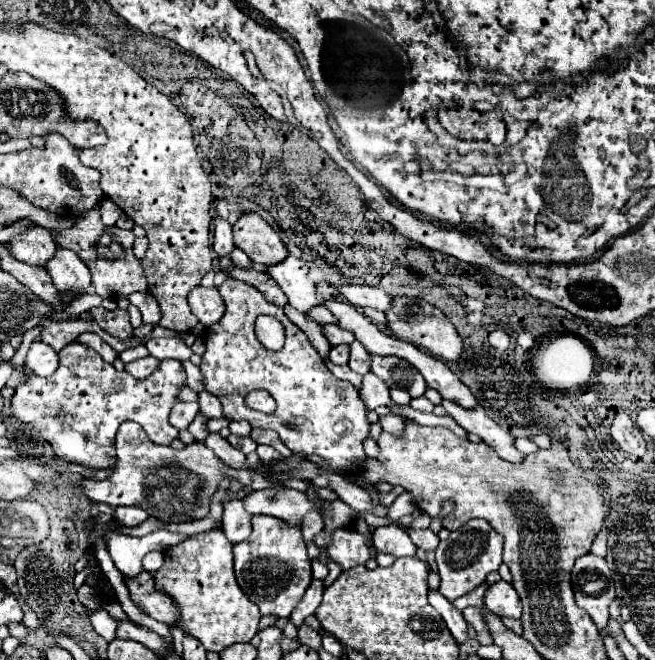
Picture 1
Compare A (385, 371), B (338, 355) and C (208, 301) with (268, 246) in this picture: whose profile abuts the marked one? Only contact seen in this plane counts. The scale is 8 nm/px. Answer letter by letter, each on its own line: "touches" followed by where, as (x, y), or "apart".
A: apart
B: apart
C: apart

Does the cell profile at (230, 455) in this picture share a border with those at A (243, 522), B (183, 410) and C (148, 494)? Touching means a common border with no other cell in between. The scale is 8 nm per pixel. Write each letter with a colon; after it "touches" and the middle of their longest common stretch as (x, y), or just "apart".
A: apart
B: apart
C: touches (214, 453)

